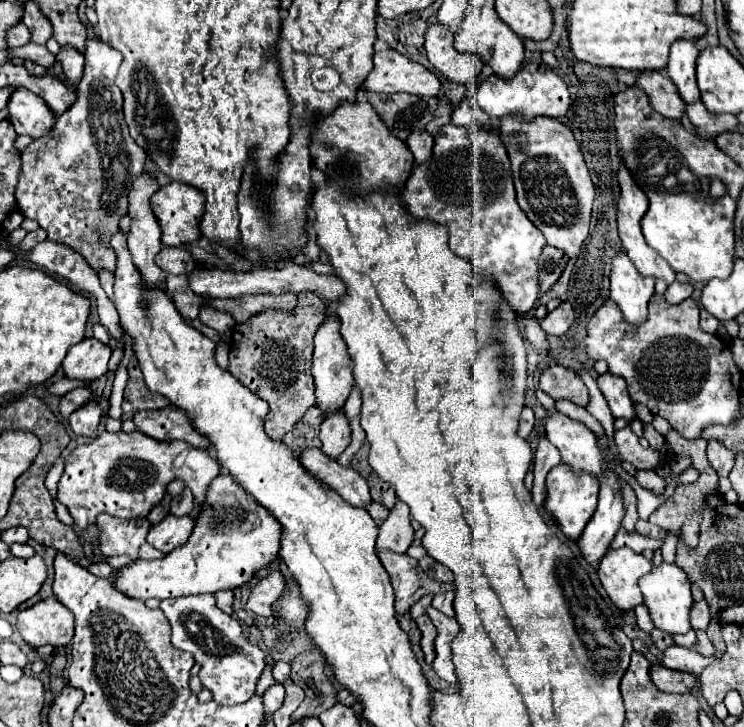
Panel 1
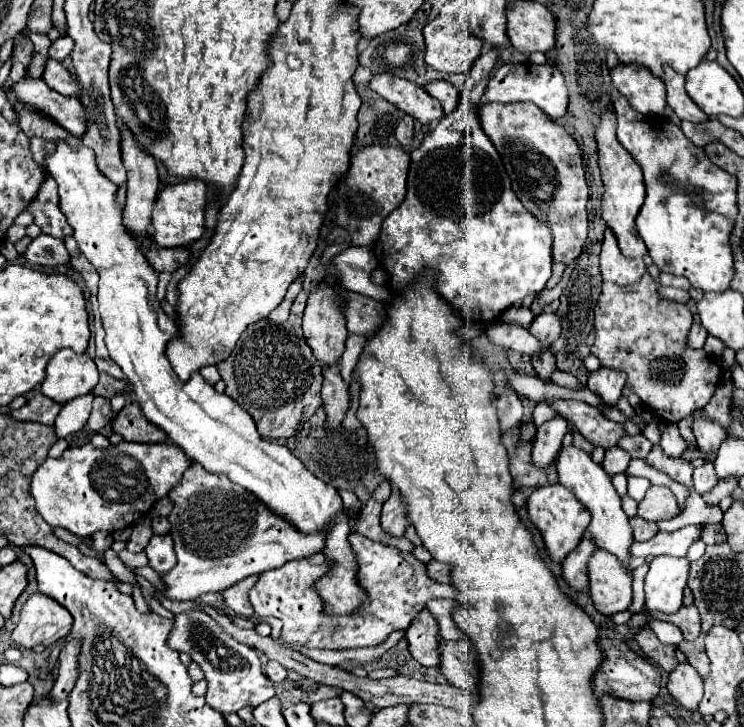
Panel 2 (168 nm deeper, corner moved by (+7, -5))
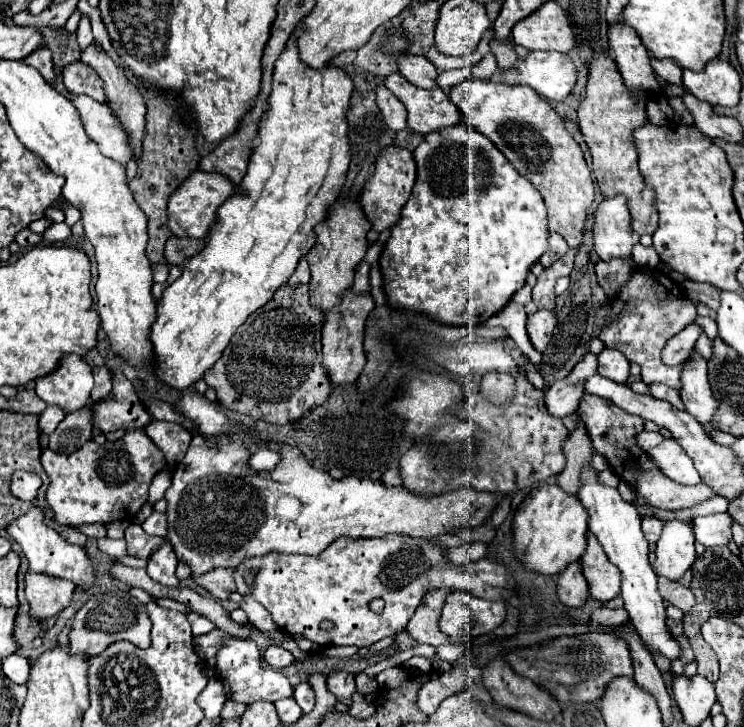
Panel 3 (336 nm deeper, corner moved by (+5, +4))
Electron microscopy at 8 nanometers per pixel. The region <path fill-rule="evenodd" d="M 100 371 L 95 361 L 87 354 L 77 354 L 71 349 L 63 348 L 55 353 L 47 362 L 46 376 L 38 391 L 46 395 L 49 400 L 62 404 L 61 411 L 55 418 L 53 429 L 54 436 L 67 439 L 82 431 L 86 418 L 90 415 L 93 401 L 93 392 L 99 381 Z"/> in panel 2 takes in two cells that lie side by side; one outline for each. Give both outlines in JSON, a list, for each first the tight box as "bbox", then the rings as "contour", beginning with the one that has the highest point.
[{"bbox":[38,348,100,405],"contour":[[[63,348],[47,362],[46,376],[38,391],[57,404],[66,405],[76,397],[92,393],[100,371],[87,354]]]},{"bbox":[53,392,93,439],"contour":[[[92,392],[62,405],[53,424],[54,436],[67,439],[69,436],[81,432],[86,418],[90,415],[93,398]]]}]

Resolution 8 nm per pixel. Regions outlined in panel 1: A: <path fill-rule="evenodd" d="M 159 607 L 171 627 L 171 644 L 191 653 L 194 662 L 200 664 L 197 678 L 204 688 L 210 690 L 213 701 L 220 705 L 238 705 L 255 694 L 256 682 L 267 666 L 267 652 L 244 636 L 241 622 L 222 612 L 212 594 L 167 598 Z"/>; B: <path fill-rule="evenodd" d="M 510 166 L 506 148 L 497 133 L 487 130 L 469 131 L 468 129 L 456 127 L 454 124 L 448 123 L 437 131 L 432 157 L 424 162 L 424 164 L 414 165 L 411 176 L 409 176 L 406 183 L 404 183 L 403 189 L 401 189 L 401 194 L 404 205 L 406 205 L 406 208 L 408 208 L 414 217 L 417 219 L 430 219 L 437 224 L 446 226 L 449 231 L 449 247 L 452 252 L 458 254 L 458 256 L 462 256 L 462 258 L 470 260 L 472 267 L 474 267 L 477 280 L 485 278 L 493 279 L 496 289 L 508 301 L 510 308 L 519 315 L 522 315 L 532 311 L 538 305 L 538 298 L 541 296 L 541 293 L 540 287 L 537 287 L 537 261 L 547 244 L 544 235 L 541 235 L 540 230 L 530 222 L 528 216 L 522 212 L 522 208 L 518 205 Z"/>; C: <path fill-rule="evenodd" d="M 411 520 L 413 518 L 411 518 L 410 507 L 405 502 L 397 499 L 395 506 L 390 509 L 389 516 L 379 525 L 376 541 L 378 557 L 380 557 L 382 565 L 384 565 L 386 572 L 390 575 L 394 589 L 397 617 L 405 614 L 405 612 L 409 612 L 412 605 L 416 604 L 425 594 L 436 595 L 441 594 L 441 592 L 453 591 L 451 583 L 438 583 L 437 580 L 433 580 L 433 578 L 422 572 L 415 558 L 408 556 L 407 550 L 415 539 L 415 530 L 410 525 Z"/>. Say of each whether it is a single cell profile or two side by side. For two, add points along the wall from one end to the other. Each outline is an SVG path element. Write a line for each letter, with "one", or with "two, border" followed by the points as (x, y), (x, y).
A: one
B: one
C: two, border (377, 551), (387, 550), (395, 554), (406, 553)

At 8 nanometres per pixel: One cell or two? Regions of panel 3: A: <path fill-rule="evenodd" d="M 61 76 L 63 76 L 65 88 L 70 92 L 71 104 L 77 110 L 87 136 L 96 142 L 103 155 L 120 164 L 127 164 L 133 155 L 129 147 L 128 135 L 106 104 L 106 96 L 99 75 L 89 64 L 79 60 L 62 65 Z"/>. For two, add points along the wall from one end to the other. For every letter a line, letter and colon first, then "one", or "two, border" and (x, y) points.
A: two, border (70, 95), (85, 94), (92, 99), (105, 103)

